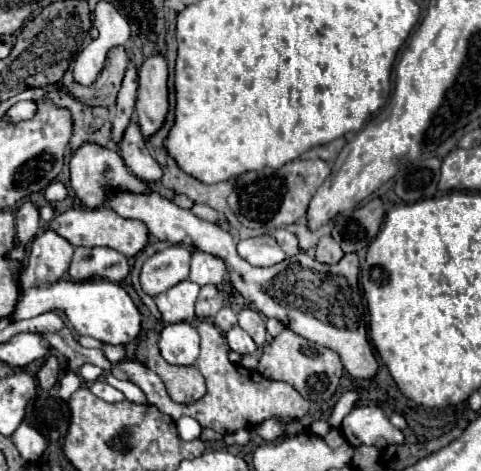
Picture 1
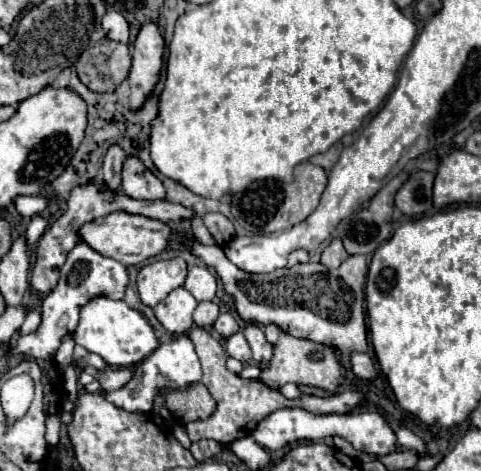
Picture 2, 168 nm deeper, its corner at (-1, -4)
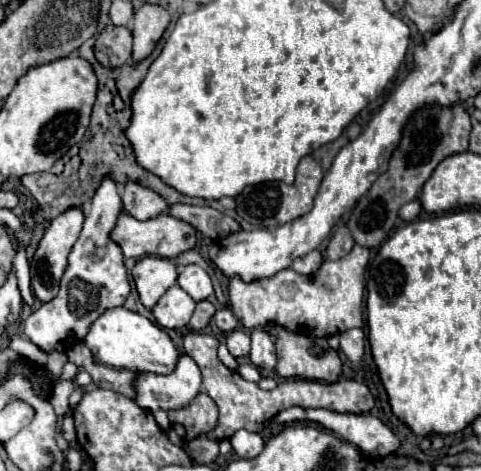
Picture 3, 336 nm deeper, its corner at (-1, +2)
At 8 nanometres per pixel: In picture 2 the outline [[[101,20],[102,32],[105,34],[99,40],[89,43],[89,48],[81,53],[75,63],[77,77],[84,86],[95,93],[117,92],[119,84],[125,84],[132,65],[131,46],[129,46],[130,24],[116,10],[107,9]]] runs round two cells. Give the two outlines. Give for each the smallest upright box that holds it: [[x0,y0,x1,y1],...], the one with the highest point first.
[[101,9,130,45],[74,35,132,93]]

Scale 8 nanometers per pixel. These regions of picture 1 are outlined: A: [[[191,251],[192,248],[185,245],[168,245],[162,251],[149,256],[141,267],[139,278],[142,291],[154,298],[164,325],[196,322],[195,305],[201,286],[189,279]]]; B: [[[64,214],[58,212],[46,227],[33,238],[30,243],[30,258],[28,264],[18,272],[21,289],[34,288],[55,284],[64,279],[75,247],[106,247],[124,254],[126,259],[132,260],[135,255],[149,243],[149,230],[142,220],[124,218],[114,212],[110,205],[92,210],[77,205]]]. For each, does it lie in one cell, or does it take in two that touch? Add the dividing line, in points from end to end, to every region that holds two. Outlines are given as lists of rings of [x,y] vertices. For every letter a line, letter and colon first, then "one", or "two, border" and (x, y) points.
A: two, border (188, 279), (182, 279), (154, 298)
B: two, border (44, 227), (53, 229), (74, 247)

